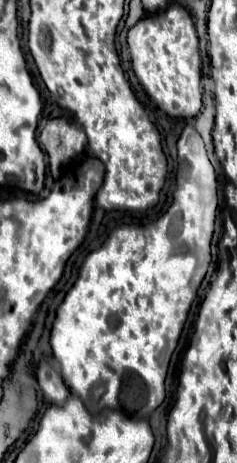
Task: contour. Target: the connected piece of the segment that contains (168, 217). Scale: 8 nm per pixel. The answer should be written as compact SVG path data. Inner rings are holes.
M186 125L178 139L178 165L174 203L170 209L160 215L156 223L116 227L108 241L86 257L76 285L68 291L56 313L50 337L54 357L60 363L66 385L84 401L90 413L116 409L130 419L148 419L166 397L164 381L170 357L210 265L210 241L218 207L216 173L194 125Z

